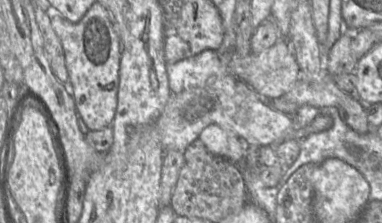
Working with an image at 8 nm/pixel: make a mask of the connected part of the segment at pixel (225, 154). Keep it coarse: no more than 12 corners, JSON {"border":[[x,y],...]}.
{"border":[[215,124],[198,138],[213,155],[239,165],[246,144]]}

